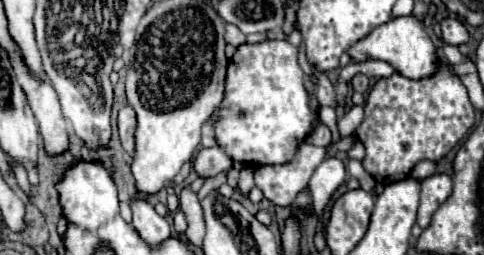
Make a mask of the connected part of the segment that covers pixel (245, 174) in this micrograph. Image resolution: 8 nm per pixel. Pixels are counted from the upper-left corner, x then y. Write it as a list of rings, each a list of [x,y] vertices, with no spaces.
[[[242,168],[240,170],[240,180],[238,180],[238,186],[236,190],[242,194],[242,196],[248,196],[250,188],[254,186],[254,178],[252,178],[252,170],[250,168]]]

